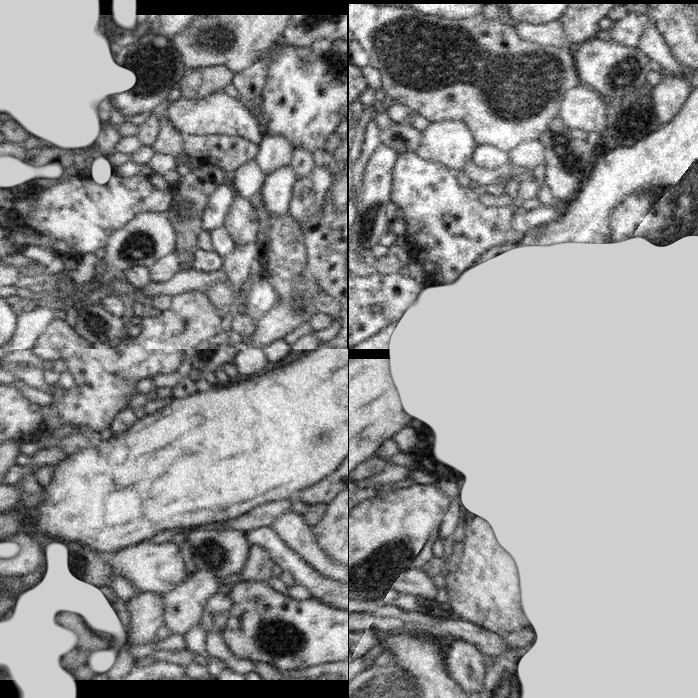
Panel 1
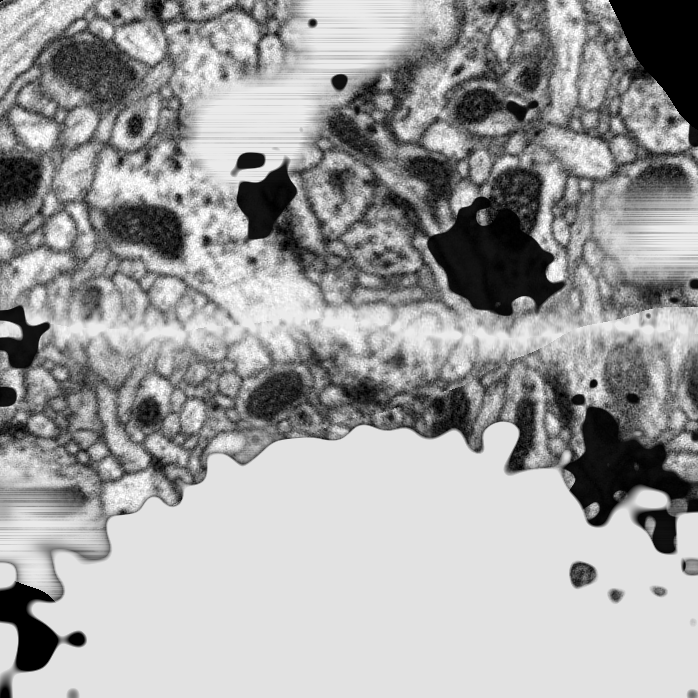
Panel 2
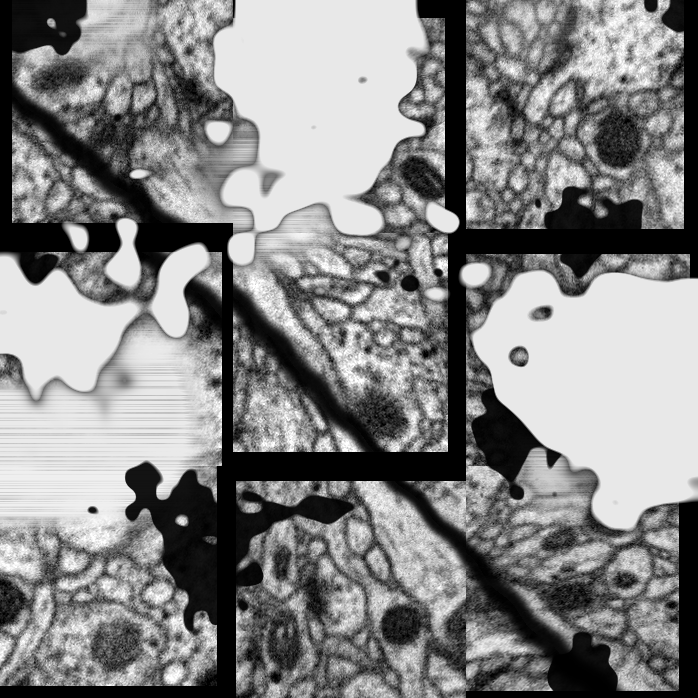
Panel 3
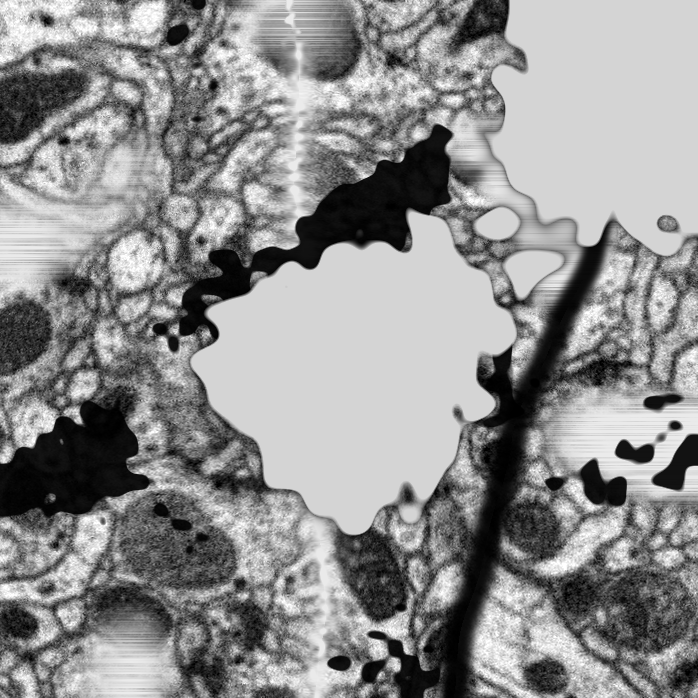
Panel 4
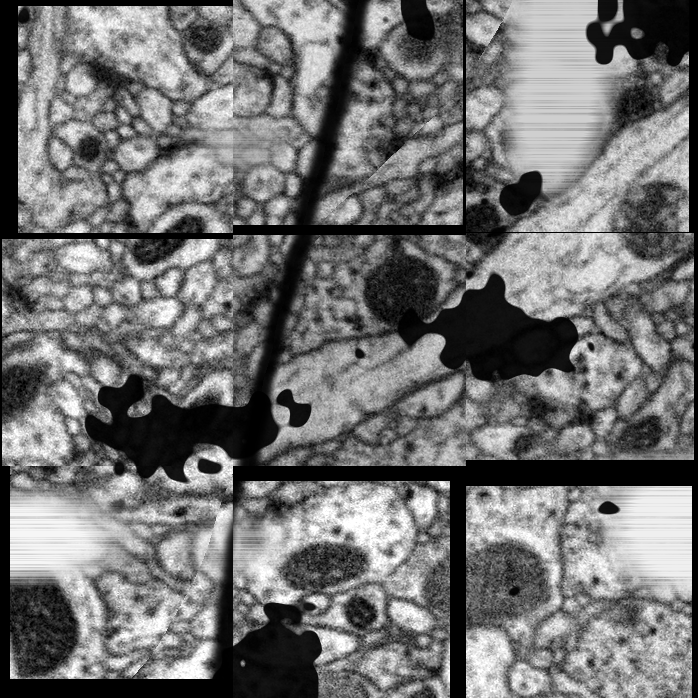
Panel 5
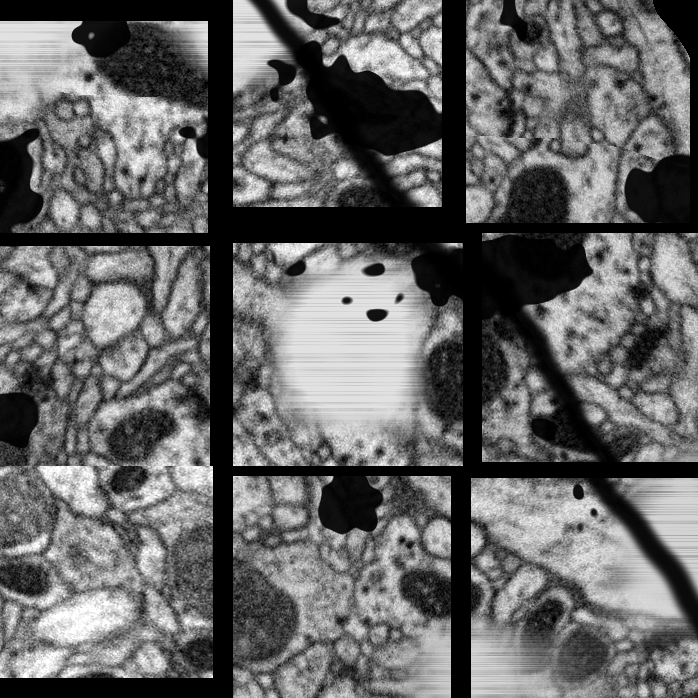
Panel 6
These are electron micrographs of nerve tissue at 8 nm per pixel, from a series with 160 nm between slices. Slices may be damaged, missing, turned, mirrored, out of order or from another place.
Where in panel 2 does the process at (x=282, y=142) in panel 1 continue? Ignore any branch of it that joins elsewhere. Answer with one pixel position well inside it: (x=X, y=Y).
(x=165, y=294)

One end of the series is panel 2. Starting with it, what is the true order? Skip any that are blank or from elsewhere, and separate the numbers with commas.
2, 4, 6, 5, 3, 1

